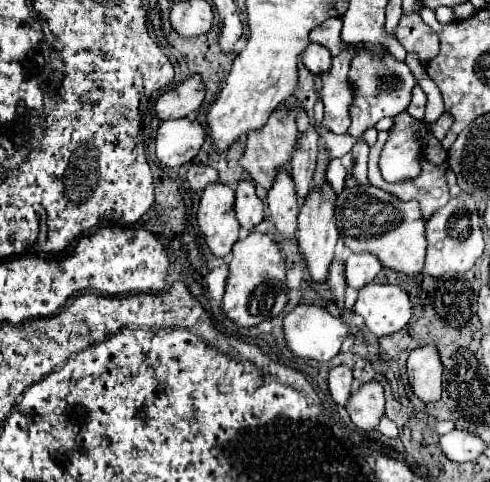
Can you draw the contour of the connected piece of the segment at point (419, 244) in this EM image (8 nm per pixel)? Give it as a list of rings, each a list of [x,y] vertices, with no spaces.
[[[350,185],[336,201],[336,227],[342,233],[344,245],[354,253],[370,251],[384,267],[392,267],[406,275],[416,275],[424,267],[426,255],[426,231],[424,215],[414,201],[400,201],[398,197],[374,187],[374,185]]]

